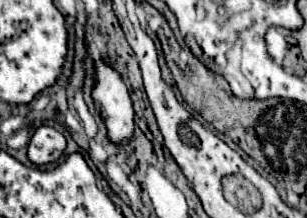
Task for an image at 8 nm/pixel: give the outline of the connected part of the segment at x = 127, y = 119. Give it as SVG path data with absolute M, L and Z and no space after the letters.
M105 62L97 64L97 86L93 90L95 108L107 124L113 142L125 142L133 134L133 102L121 76Z

